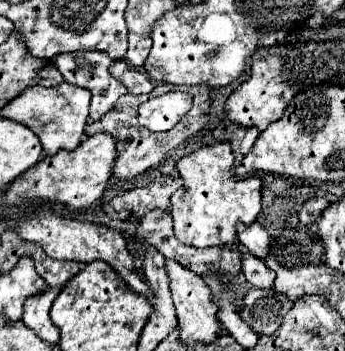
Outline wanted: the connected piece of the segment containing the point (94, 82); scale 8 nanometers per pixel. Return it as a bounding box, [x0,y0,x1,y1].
[52,51,124,121]

